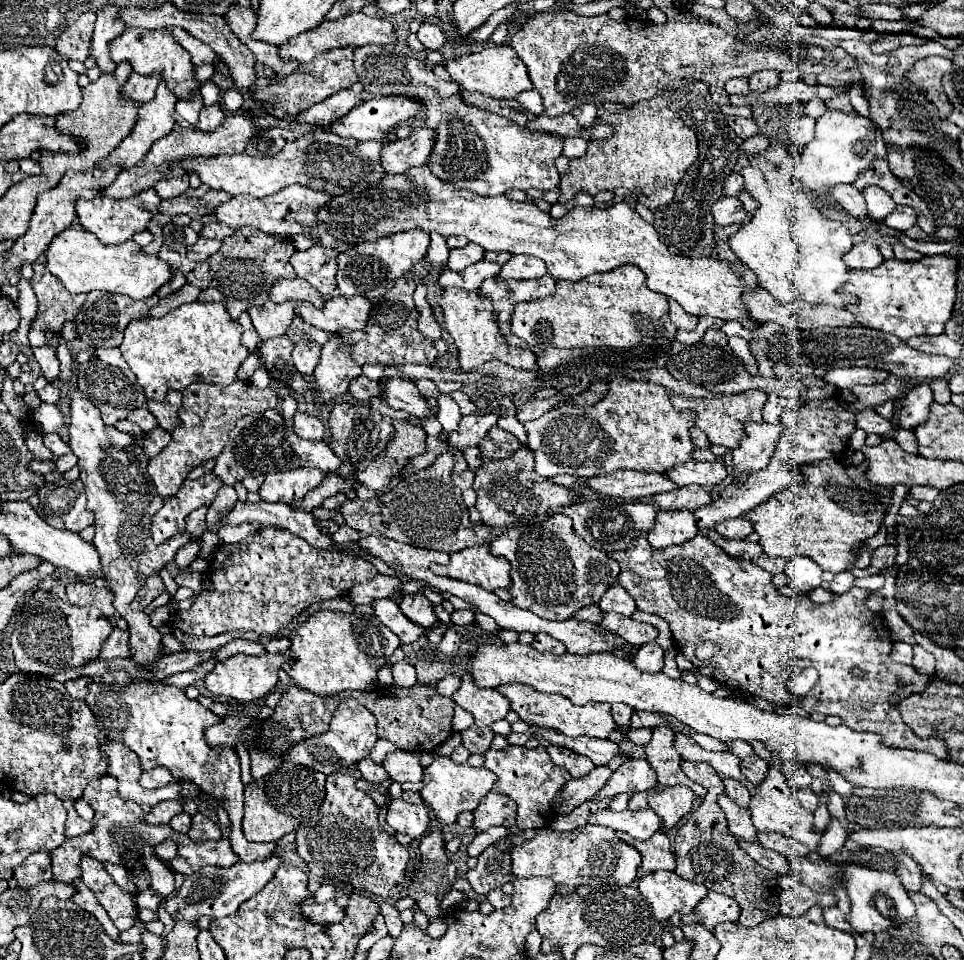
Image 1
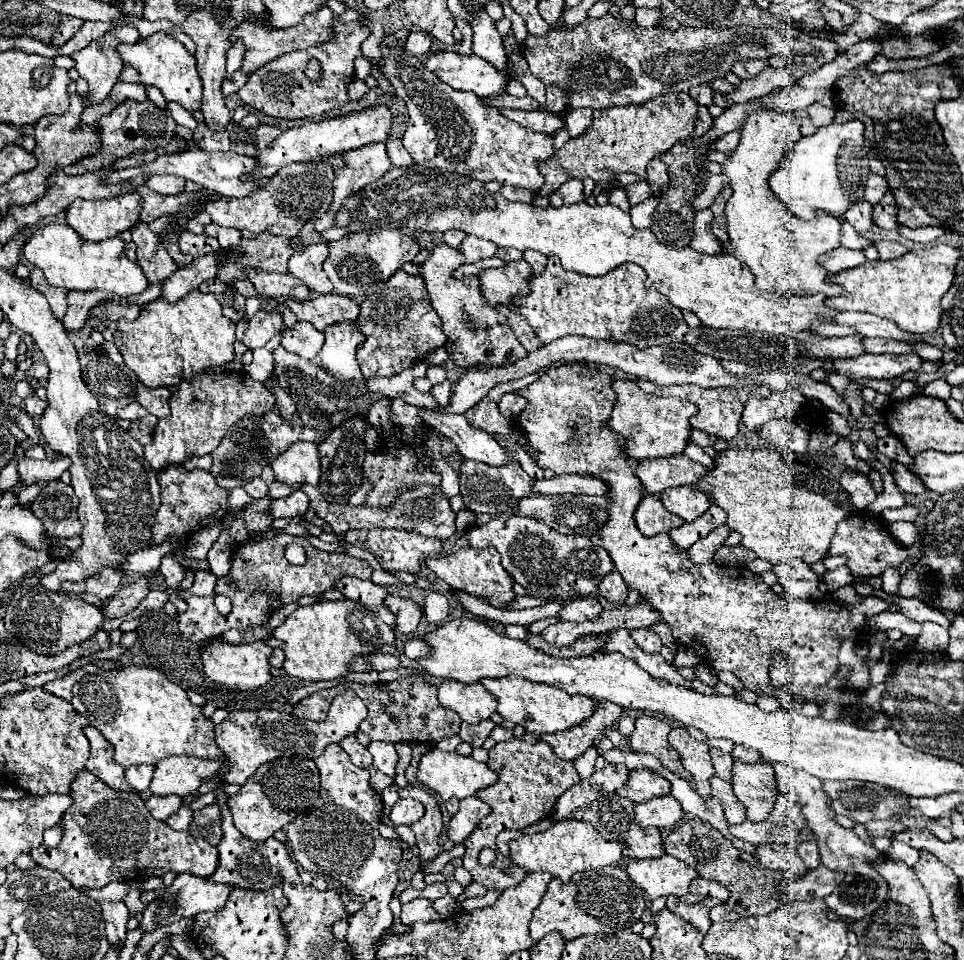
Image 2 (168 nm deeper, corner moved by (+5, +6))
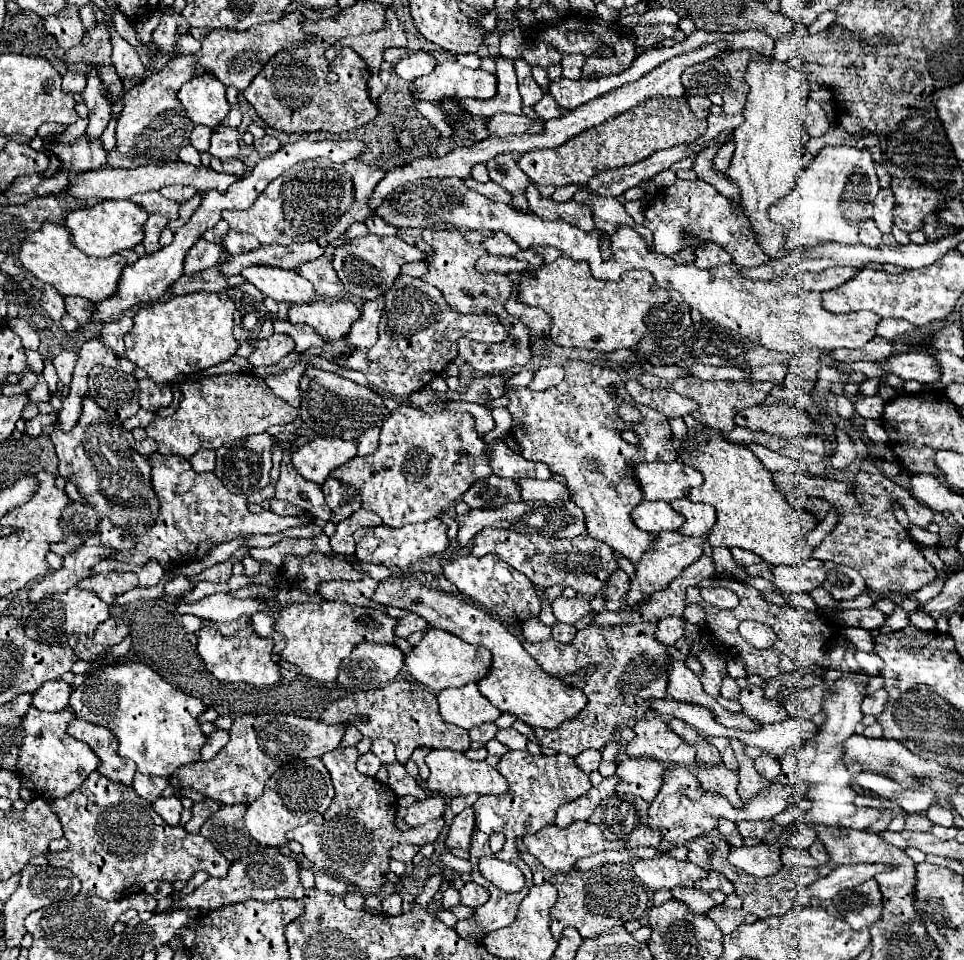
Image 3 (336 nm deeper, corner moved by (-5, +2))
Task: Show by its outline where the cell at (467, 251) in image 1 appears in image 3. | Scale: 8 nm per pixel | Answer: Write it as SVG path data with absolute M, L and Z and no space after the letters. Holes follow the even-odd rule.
M495 232L493 236L489 236L483 242L483 246L489 254L495 254L495 256L515 256L519 252L519 246L503 232Z

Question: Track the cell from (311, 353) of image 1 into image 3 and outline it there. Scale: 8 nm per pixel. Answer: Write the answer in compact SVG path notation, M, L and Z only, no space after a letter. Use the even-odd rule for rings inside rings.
M273 320L273 330L289 334L295 340L295 352L299 352L299 354L311 346L319 346L319 348L327 346L327 342L323 342L323 338L319 338L319 334L315 334L315 330L311 330L311 326Z

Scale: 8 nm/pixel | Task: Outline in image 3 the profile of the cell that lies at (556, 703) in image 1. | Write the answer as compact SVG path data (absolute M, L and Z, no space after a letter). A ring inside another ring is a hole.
M387 578L379 584L373 600L385 606L411 610L423 616L433 628L447 630L469 644L489 648L493 654L493 666L489 676L479 682L481 694L489 698L491 704L497 706L501 712L517 716L517 720L529 724L531 728L555 730L565 720L575 718L583 710L583 706L587 706L587 696L579 688L565 686L559 678L543 672L539 664L525 652L521 642L501 622L493 620L491 614L487 614L485 610L459 600L459 596L455 594L431 590L411 578Z

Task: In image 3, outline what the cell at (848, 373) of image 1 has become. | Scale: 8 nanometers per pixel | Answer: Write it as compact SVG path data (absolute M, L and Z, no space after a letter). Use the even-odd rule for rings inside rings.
M923 352L897 354L897 356L891 356L891 358L883 360L883 362L879 362L879 366L887 374L895 374L901 380L917 380L921 384L935 382L941 376L939 364L931 356L927 356Z

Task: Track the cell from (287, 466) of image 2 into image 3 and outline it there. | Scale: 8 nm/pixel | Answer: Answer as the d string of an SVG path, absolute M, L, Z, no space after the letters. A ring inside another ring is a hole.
M315 438L295 450L291 462L299 474L315 484L323 484L331 470L355 458L357 448L353 442L339 438Z

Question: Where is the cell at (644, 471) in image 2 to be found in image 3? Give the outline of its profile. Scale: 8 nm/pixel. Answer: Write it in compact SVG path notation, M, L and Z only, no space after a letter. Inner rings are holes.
M673 460L673 462L641 462L635 466L637 482L643 490L645 500L665 500L673 502L677 498L685 498L691 488L699 488L703 484L703 474L695 470L695 466L687 466L685 462Z

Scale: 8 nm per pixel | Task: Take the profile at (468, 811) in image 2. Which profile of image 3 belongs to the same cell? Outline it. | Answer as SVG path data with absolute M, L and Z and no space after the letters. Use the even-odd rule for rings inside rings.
M467 808L459 816L453 818L453 824L451 824L451 830L447 836L447 846L467 850L473 828L475 828L475 812L473 812L473 808Z

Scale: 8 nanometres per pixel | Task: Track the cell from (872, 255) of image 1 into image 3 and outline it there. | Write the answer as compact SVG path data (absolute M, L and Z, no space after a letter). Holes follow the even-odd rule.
M833 266L833 268L821 270L821 272L803 272L801 286L807 290L817 290L817 292L833 290L833 288L845 284L847 280L851 280L857 272L859 272L859 268L853 268L853 266Z

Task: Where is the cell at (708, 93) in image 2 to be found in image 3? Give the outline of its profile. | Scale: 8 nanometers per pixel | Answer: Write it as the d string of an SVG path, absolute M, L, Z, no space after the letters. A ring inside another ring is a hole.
M693 96L693 98L687 98L689 106L691 106L691 112L697 116L697 118L707 118L711 112L711 100L707 96Z

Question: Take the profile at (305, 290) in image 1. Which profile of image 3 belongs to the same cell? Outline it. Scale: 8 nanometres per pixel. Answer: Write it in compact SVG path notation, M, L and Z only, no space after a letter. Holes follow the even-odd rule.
M249 266L241 272L241 276L273 300L283 300L289 304L307 304L315 298L311 282L301 278L293 270L273 266Z

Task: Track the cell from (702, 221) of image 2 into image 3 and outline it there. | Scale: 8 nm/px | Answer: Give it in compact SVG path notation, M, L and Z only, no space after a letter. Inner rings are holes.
M699 246L695 250L695 256L695 264L699 268L713 268L731 262L731 256L721 246Z

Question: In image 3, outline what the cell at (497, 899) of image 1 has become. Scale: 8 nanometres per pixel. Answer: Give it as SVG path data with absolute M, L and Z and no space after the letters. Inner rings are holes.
M467 882L463 888L461 888L461 904L465 906L471 906L471 908L477 908L477 906L483 906L483 902L487 902L489 898L489 892L487 888L475 884L475 882Z

